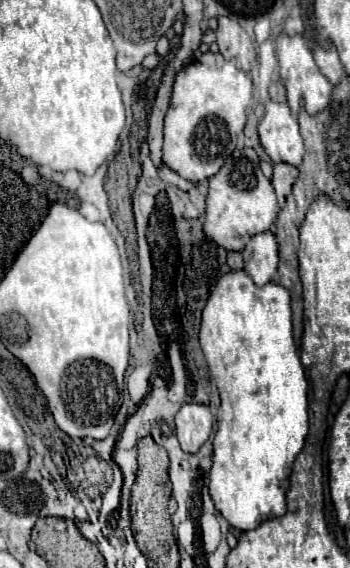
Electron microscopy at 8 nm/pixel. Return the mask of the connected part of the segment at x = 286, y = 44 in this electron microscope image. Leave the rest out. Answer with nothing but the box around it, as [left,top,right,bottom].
[275,34,331,116]

